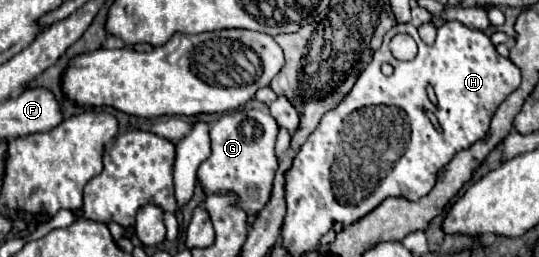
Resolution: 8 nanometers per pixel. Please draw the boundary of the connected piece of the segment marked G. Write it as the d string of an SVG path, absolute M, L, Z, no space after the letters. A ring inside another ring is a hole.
M250 110L250 112L230 112L222 114L210 126L210 144L212 154L202 162L198 170L198 180L202 182L206 194L238 194L240 206L248 214L256 214L270 198L274 174L278 168L278 160L274 154L274 144L278 136L278 124L266 110ZM250 188L256 188L256 194L248 194Z

